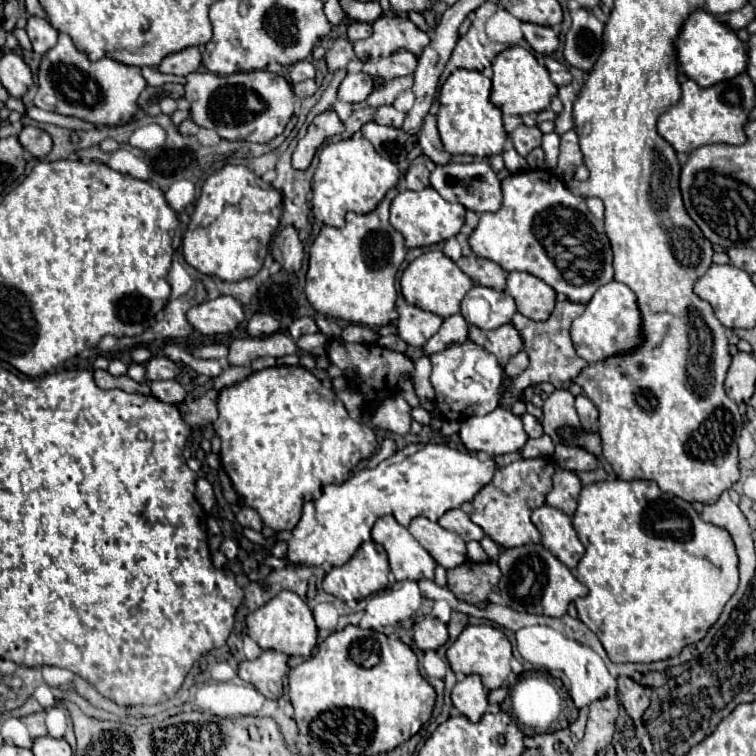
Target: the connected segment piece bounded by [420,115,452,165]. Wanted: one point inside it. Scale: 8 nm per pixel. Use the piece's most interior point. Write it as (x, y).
(430, 142)

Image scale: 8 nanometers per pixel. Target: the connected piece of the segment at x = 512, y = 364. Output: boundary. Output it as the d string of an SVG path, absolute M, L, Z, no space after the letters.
M522 351L522 353L514 355L514 357L508 361L508 365L504 367L504 371L506 371L508 377L518 377L526 367L528 367L528 355Z

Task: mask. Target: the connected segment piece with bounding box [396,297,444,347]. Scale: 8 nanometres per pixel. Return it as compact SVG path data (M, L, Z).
M399 297L396 300L398 312L398 335L412 347L422 347L442 325L442 317L422 311L420 307L414 307Z

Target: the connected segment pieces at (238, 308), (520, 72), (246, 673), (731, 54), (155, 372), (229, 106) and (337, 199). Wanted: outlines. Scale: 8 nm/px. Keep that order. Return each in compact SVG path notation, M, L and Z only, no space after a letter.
M218 297L192 307L188 321L204 335L222 335L234 331L244 321L244 309L234 297Z
M508 47L496 55L492 75L492 93L490 101L504 113L504 115L534 115L544 111L552 97L558 93L558 87L552 83L548 69L524 47Z
M264 651L258 659L238 665L240 679L254 685L266 699L280 699L288 670L288 655L278 651Z
M694 11L682 25L676 37L676 63L678 71L700 87L712 87L720 81L736 77L746 69L746 49L732 29L726 29L722 21L706 11Z
M152 357L146 363L146 375L148 375L150 381L176 379L180 375L180 367L176 363L172 363L170 359L166 359L166 357Z
M250 71L234 75L216 73L192 73L186 77L186 95L192 105L192 119L204 127L216 131L226 141L250 141L268 143L280 135L294 115L294 91L290 81L268 71Z
M354 135L338 143L328 143L320 151L320 163L312 181L312 213L326 225L342 227L344 215L348 211L370 213L398 181L400 173L396 163L380 157L374 145L370 145L370 141L366 141L362 135Z

